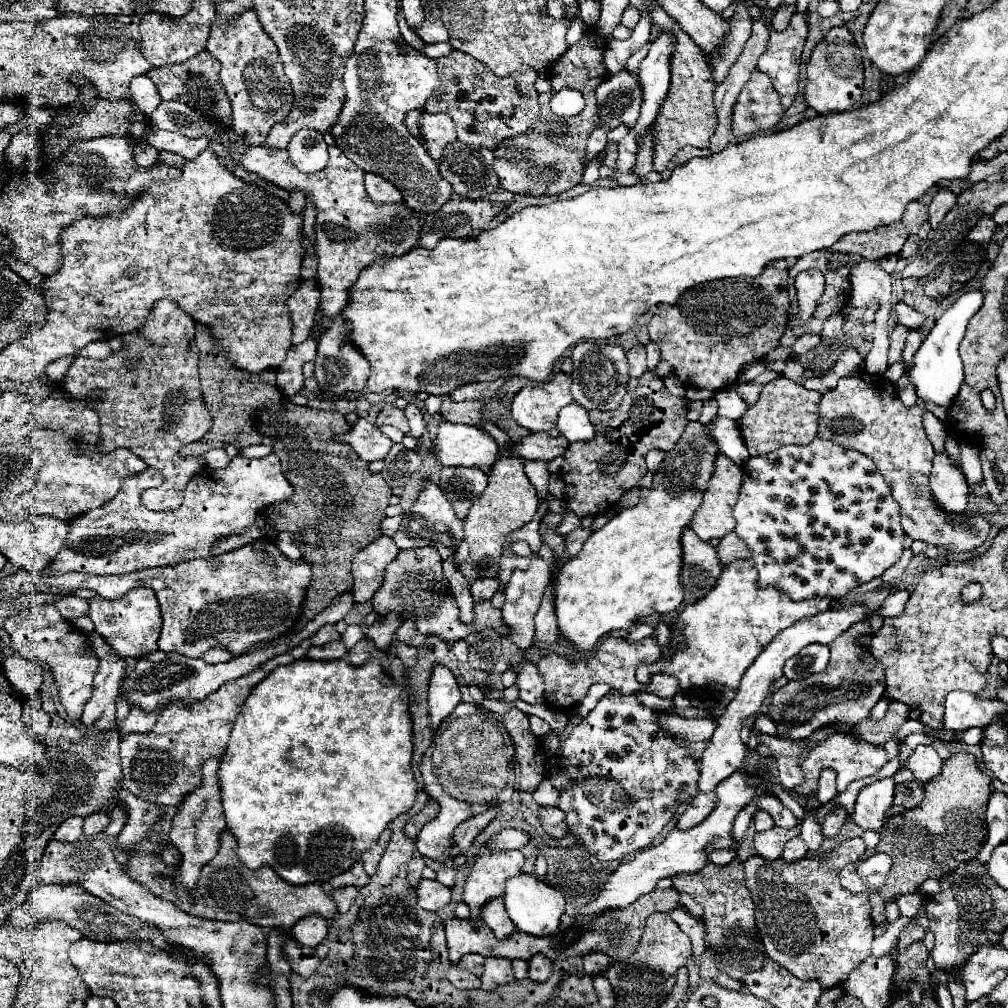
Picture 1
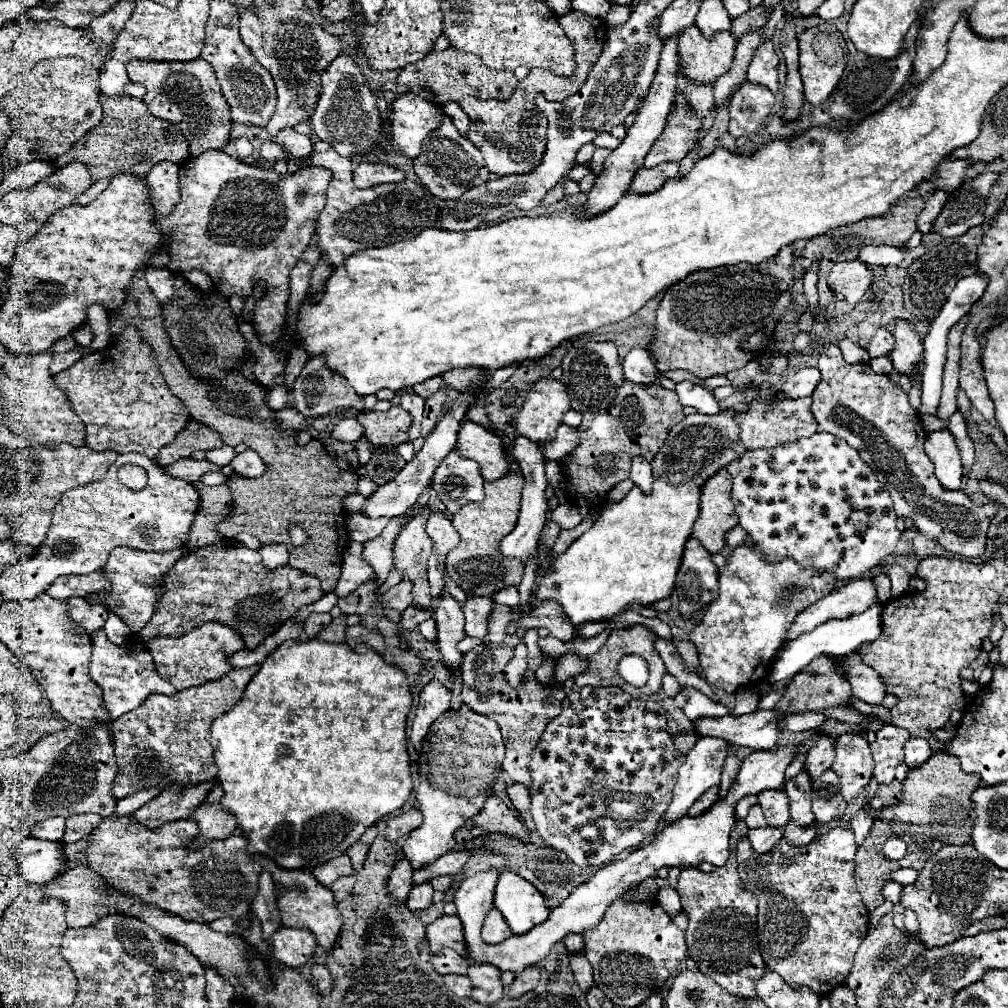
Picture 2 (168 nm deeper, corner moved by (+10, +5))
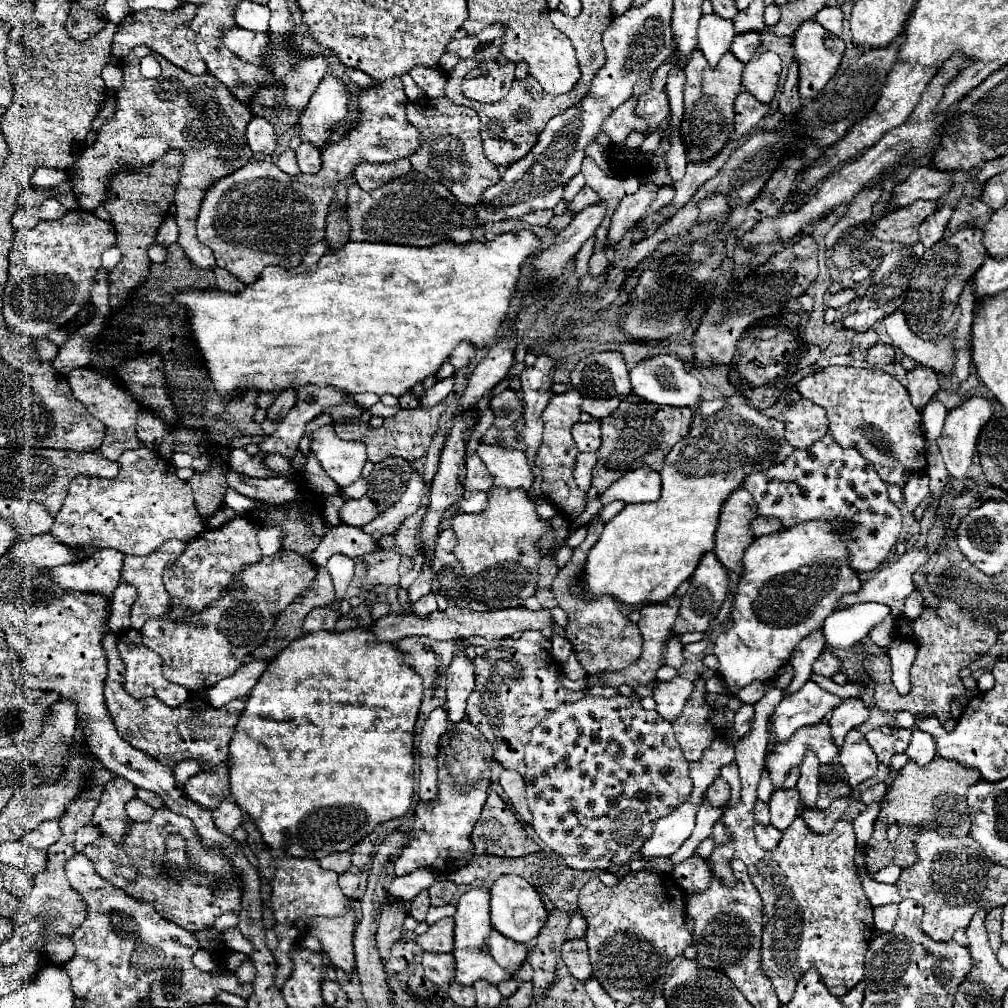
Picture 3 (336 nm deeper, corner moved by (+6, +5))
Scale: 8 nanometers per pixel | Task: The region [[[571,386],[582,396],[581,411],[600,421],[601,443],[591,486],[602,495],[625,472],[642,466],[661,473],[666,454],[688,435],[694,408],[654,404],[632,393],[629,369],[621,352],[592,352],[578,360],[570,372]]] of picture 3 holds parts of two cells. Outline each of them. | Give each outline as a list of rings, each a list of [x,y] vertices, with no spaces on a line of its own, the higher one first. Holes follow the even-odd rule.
[[[618,351],[592,352],[580,358],[570,374],[572,388],[582,396],[581,411],[599,421],[615,413],[622,400],[632,393],[629,369],[624,356]]]
[[[633,393],[626,396],[615,413],[600,421],[601,443],[591,483],[597,495],[602,495],[629,470],[647,466],[661,473],[666,454],[692,428],[696,417],[693,410],[691,407],[654,404]]]

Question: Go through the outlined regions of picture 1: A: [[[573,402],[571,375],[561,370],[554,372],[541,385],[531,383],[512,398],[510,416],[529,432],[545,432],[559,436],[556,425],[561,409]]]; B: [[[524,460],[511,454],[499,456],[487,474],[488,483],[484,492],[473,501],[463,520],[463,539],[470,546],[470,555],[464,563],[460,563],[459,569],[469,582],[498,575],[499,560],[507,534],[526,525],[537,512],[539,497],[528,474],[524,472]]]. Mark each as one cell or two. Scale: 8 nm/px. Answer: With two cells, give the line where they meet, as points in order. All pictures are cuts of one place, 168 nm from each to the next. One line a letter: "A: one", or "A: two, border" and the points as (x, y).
A: one
B: one

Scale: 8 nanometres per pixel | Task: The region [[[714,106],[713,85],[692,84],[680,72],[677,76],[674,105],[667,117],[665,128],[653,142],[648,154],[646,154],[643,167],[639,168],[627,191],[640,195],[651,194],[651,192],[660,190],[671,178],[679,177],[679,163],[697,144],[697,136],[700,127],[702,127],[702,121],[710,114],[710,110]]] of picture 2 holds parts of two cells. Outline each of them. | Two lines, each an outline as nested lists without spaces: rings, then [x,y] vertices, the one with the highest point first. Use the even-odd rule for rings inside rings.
[[[677,76],[677,89],[674,105],[667,117],[662,134],[656,138],[646,154],[643,168],[652,169],[662,163],[680,163],[686,154],[697,144],[697,136],[702,127],[702,121],[710,114],[715,106],[713,85],[692,84],[682,76]]]
[[[662,163],[655,168],[639,168],[627,190],[633,194],[651,194],[660,190],[668,180],[679,177],[679,163]]]

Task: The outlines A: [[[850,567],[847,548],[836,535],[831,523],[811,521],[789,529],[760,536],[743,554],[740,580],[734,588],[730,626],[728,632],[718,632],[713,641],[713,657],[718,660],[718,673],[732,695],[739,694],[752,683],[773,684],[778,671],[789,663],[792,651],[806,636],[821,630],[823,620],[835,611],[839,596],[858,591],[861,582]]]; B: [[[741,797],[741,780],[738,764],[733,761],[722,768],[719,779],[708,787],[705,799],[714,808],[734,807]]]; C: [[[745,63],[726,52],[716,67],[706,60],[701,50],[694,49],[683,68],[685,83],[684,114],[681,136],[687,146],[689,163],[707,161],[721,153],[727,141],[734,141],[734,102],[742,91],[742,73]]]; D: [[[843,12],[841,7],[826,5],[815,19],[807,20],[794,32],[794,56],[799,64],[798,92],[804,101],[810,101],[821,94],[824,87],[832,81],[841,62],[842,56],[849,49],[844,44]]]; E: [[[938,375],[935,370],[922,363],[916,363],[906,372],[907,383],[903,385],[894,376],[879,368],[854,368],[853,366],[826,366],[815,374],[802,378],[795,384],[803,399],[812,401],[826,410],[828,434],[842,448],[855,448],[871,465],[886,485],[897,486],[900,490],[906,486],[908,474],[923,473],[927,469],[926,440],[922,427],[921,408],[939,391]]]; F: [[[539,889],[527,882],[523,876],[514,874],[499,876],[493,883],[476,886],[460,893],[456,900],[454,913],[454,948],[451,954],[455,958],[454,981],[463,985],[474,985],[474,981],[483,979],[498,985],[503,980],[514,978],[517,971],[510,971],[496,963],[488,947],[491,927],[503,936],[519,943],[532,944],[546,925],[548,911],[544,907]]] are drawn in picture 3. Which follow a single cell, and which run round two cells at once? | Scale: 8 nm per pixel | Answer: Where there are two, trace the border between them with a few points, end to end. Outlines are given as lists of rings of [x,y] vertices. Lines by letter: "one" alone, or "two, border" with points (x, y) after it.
A: one
B: two, border (721, 776), (729, 786), (730, 795), (727, 806)
C: one
D: two, border (815, 18), (832, 33), (843, 36)
E: two, border (905, 385), (904, 387), (908, 391), (911, 403), (919, 410)
F: two, border (489, 885), (489, 906), (491, 926)

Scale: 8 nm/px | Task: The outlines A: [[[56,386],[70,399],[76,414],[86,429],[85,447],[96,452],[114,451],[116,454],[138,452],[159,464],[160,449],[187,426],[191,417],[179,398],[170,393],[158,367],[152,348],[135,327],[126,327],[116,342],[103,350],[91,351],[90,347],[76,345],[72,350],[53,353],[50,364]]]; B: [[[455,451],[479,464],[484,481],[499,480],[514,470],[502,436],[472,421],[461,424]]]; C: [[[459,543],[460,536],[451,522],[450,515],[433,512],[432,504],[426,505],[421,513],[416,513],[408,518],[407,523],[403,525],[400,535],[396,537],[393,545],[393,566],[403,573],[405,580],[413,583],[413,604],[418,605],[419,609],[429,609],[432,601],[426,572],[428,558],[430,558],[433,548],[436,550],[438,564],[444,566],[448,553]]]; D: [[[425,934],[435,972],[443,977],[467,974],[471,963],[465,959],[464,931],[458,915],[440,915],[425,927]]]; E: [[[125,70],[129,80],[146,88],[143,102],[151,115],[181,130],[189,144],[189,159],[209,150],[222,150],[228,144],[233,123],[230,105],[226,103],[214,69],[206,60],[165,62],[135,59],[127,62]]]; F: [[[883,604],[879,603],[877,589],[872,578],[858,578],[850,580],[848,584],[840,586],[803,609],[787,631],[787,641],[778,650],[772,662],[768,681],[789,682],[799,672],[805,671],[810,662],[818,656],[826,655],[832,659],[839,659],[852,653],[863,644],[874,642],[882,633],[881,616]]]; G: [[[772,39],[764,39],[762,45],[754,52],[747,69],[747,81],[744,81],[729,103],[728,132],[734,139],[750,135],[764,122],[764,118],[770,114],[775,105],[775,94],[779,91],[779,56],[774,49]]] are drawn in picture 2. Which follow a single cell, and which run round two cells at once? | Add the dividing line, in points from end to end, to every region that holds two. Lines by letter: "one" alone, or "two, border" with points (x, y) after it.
A: two, border (90, 351), (72, 364), (54, 375)
B: one
C: two, border (432, 511), (426, 518), (424, 528), (433, 547)
D: two, border (432, 954), (447, 946), (464, 957)
E: one
F: two, border (878, 603), (856, 614), (830, 618), (812, 630), (787, 641)
G: two, border (746, 81), (763, 85), (773, 93)

